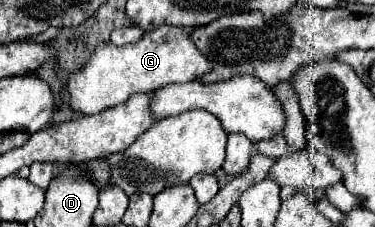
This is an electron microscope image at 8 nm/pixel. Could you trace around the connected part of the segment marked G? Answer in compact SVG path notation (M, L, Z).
M161 25L133 45L113 45L111 41L97 45L91 59L69 75L69 107L81 115L95 115L125 103L133 93L151 93L171 83L195 81L209 69L209 59L197 51L187 31L175 25Z

